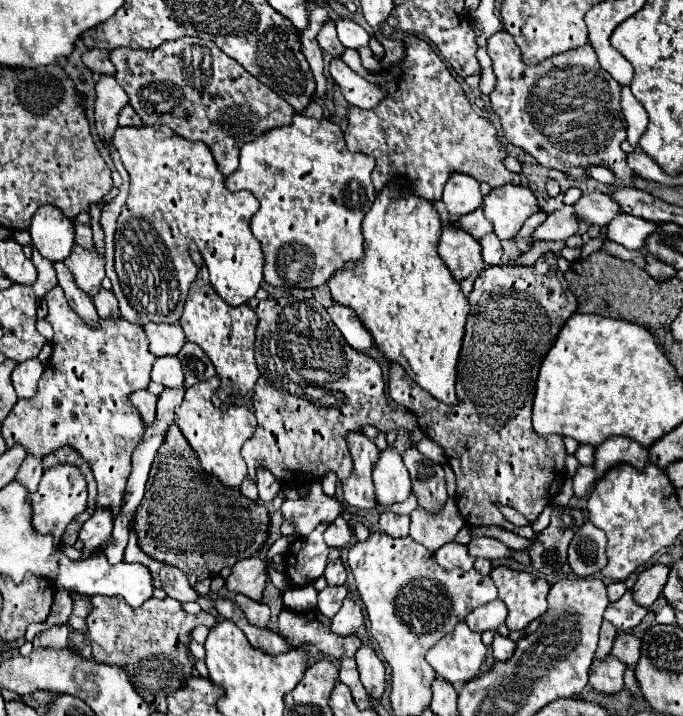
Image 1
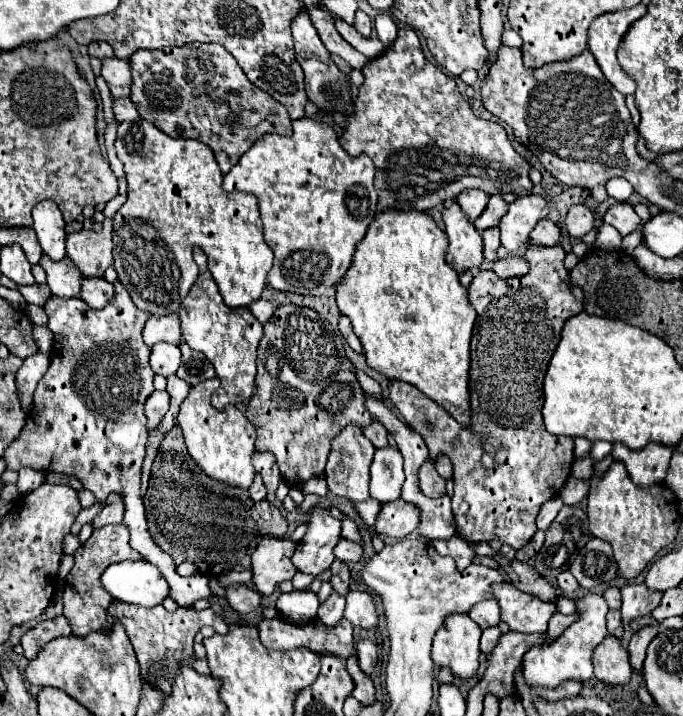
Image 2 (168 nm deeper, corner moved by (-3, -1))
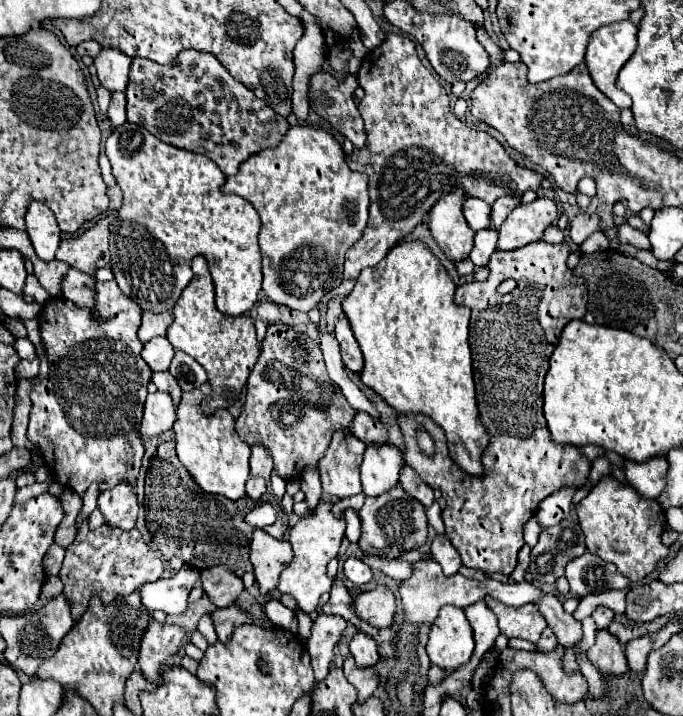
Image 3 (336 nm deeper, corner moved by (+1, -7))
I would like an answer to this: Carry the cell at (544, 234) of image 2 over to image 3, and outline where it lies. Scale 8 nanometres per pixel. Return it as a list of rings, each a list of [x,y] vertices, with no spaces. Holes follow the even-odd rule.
[[[549,225],[549,227],[545,229],[543,241],[547,241],[547,243],[561,243],[563,239],[565,239],[565,235],[563,235],[563,231],[561,231],[557,225]]]

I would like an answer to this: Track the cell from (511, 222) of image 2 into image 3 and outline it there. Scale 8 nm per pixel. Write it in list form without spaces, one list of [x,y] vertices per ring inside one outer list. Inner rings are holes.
[[[539,197],[533,203],[521,203],[499,227],[497,249],[513,251],[543,237],[543,231],[555,221],[557,205],[553,199]]]

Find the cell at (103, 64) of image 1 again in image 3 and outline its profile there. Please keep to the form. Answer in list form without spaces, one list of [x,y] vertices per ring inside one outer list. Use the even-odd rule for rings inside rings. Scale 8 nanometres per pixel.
[[[83,41],[77,45],[77,53],[83,57],[83,55],[91,55],[91,57],[97,57],[101,51],[101,45],[95,43],[95,41]]]

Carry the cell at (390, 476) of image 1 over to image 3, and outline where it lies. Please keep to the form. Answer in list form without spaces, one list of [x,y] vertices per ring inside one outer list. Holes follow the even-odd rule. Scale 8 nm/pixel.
[[[367,445],[361,463],[363,493],[377,497],[399,483],[399,471],[403,467],[401,451],[391,445]]]

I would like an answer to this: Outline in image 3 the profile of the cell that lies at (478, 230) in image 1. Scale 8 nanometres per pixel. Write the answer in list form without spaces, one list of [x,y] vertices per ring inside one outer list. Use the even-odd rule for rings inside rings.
[[[505,195],[501,199],[497,199],[493,203],[493,211],[491,211],[491,219],[493,219],[493,227],[499,229],[501,223],[507,219],[507,215],[521,203],[521,197],[511,197],[511,195]]]

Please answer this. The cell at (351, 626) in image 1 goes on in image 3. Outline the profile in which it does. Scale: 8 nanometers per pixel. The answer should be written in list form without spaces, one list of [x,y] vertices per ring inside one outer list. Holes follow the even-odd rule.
[[[377,587],[355,597],[355,613],[375,627],[391,627],[395,611],[395,593],[385,587]]]

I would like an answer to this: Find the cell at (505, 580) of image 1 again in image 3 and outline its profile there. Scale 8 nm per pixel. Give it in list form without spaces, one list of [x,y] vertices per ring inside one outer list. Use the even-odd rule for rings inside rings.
[[[485,599],[487,607],[497,615],[499,629],[505,637],[519,637],[527,639],[531,643],[537,643],[543,629],[547,627],[545,617],[539,613],[535,605],[523,605],[523,607],[507,607],[503,603],[497,603],[495,599]]]

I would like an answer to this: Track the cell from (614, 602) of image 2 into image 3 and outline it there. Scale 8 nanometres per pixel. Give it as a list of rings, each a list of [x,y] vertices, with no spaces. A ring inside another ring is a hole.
[[[597,607],[593,613],[591,613],[591,617],[593,617],[593,621],[597,623],[597,627],[599,629],[607,629],[609,627],[609,623],[613,621],[613,611],[611,609],[607,609],[607,607]]]

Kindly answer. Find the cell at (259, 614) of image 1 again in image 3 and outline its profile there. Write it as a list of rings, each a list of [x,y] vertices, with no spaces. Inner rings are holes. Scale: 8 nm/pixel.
[[[225,565],[203,569],[201,571],[201,579],[203,579],[203,589],[205,589],[207,597],[217,607],[227,607],[227,603],[237,601],[237,597],[243,591],[241,577],[237,577]]]

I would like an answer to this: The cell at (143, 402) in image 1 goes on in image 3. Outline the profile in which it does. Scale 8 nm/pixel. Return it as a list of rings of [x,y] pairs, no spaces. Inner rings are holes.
[[[153,393],[147,395],[145,401],[145,413],[141,421],[141,435],[143,437],[153,437],[167,433],[173,429],[173,423],[177,421],[177,407],[173,405],[173,399],[169,393]]]

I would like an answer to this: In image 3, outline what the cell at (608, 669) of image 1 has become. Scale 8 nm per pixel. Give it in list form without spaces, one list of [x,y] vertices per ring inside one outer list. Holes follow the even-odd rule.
[[[597,631],[595,645],[587,651],[587,659],[605,675],[605,677],[619,677],[627,667],[627,659],[623,647],[615,635],[609,631]]]

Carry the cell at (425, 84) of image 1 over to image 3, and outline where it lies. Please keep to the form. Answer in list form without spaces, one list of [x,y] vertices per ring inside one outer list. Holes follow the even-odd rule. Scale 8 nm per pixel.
[[[387,33],[385,41],[365,55],[357,81],[365,91],[365,97],[359,103],[359,113],[365,121],[369,143],[365,149],[355,149],[347,155],[347,163],[351,171],[361,171],[369,177],[371,219],[365,235],[347,251],[345,279],[357,279],[361,269],[375,267],[391,247],[399,245],[415,229],[415,225],[429,213],[429,207],[453,187],[463,187],[467,197],[483,199],[489,205],[503,195],[523,195],[529,189],[537,191],[541,187],[541,173],[519,167],[489,133],[471,131],[451,113],[447,91],[423,67],[415,43],[407,35]]]

